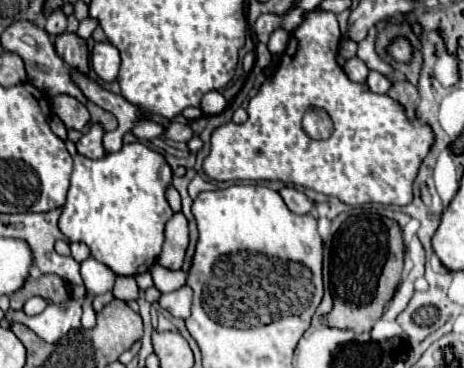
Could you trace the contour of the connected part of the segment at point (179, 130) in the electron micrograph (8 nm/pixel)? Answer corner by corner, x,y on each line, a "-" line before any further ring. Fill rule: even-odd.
173,120
171,124
167,124
167,126
165,126
163,136
165,136
165,138
169,138
169,140
175,140
175,142
187,142
187,140
191,140
193,132
191,132
191,128
189,128
189,126
179,124
179,122
175,122
175,120

